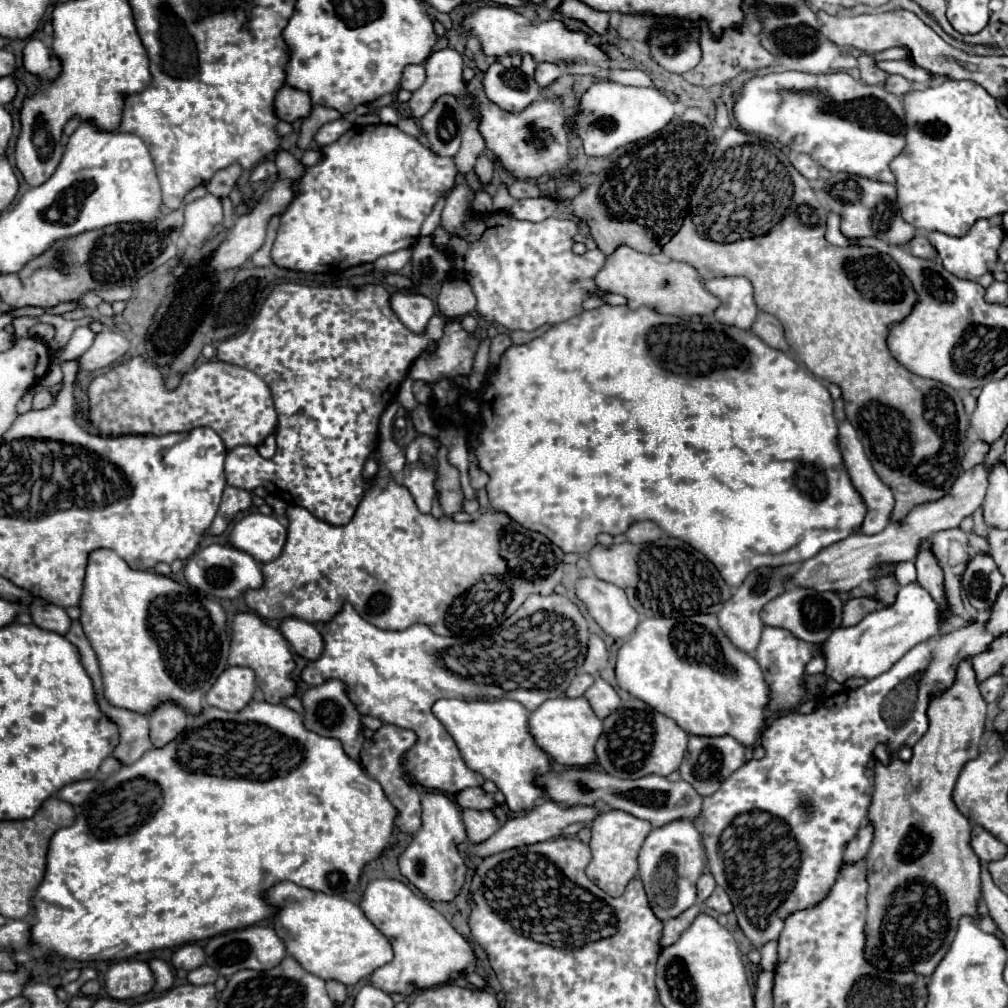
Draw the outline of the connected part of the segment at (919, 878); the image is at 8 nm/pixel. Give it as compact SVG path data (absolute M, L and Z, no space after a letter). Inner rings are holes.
M960 663L960 671L956 675L956 683L940 697L932 699L930 707L928 707L928 719L930 719L930 727L928 731L922 735L922 739L918 741L918 745L912 747L914 755L912 761L904 763L900 759L892 761L890 765L880 765L876 763L874 769L874 793L872 793L872 803L868 809L868 819L874 827L874 839L870 845L870 851L866 855L866 881L868 881L868 915L866 915L866 947L864 947L864 957L868 963L872 963L874 967L882 969L882 971L894 971L894 973L918 973L924 977L930 977L932 971L936 969L936 963L940 963L940 959L946 955L954 935L956 935L956 927L958 927L958 919L960 915L976 915L976 907L978 907L978 899L980 899L980 859L976 857L976 853L970 847L970 821L956 809L954 801L952 801L952 789L956 785L956 779L962 771L962 767L978 757L978 743L982 739L984 733L984 721L986 721L986 701L982 699L980 691L978 691L978 683L976 677L972 675L972 665L968 663Z

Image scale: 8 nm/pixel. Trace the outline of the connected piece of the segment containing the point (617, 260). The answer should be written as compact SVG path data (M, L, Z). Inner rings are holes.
M620 247L616 255L610 255L602 271L596 275L596 285L604 291L624 295L628 299L630 309L646 305L664 315L680 315L680 317L710 315L720 305L720 301L712 293L704 291L704 285L700 281L702 279L698 277L696 269L692 269L686 263L660 263L652 259L652 255L632 251L630 247Z

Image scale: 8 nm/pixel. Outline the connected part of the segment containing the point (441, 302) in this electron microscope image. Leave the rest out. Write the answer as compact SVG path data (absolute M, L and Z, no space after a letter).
M448 279L438 295L438 309L446 319L460 319L476 309L476 297L462 279Z

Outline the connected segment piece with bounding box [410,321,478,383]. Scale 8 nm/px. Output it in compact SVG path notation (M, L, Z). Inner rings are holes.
M448 321L444 335L438 341L438 349L432 353L422 353L414 361L410 377L436 383L442 375L452 381L456 375L470 375L476 349L476 337L466 333L458 321Z

